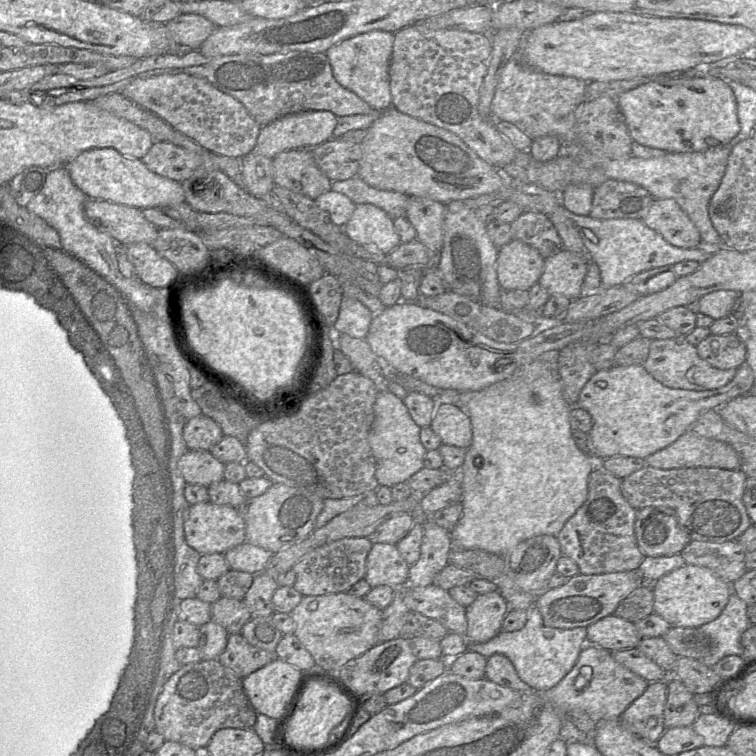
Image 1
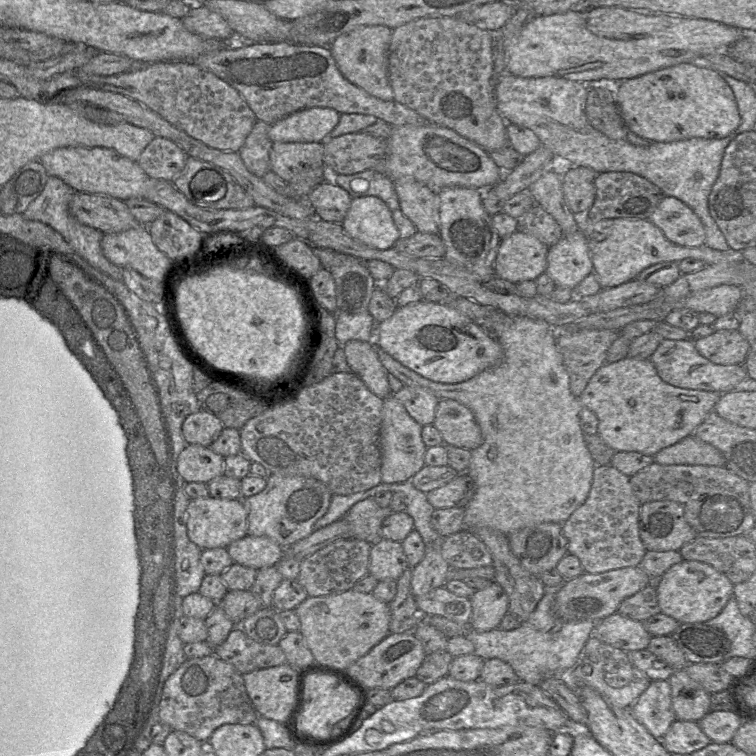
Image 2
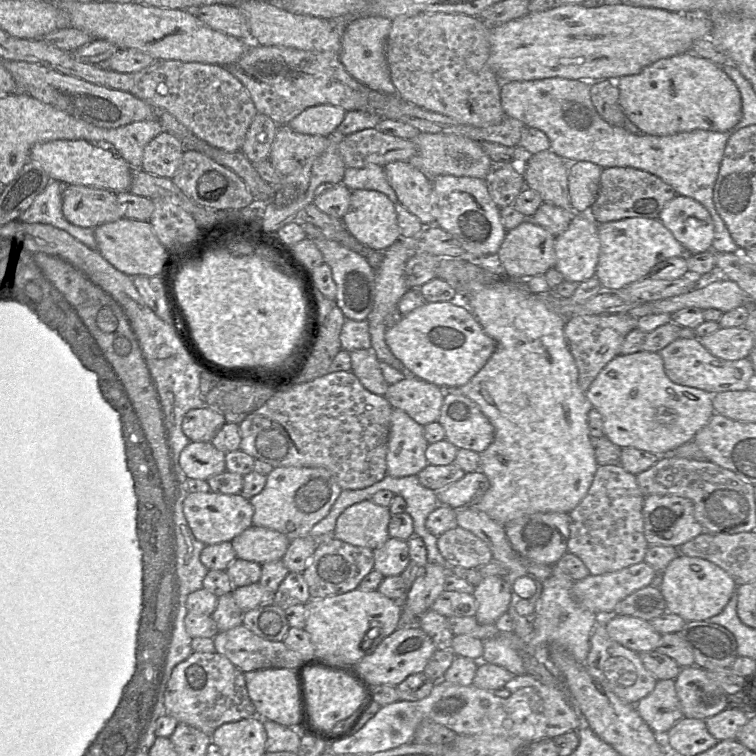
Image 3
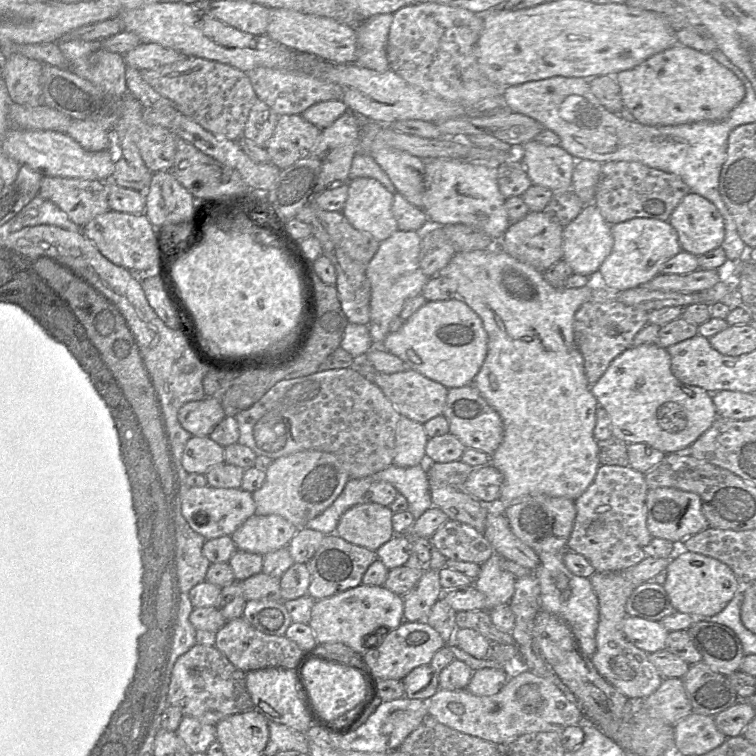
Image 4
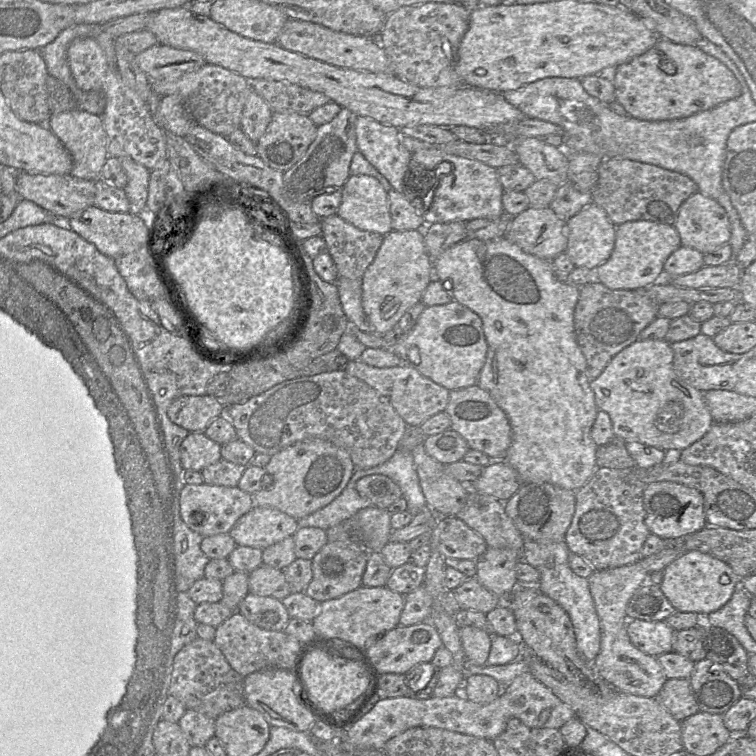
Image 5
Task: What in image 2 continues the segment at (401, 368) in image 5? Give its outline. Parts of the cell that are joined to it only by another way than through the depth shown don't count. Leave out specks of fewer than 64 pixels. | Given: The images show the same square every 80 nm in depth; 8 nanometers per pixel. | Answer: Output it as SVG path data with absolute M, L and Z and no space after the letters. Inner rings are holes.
M404 385L398 392L392 393L392 396L421 426L433 423L436 407L440 401L435 395L419 387Z

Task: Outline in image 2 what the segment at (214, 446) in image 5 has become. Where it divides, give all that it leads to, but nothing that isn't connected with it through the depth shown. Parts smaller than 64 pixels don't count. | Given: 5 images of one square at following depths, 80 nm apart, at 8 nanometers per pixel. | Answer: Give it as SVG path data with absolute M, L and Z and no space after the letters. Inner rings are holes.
M188 444L178 457L177 469L187 483L208 483L223 475L224 457L209 446Z

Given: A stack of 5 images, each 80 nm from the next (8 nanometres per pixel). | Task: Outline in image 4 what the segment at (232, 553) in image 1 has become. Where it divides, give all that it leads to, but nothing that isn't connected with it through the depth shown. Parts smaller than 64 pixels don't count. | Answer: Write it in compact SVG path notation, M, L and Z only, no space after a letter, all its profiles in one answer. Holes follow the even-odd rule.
M253 514L232 534L237 550L265 555L286 547L298 528L282 516Z

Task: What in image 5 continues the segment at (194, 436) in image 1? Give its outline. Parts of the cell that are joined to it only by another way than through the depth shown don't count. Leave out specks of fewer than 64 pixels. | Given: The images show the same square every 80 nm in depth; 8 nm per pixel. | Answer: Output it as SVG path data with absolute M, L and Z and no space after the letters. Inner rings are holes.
M185 395L176 398L168 408L168 416L175 424L189 432L204 432L226 407L211 395Z

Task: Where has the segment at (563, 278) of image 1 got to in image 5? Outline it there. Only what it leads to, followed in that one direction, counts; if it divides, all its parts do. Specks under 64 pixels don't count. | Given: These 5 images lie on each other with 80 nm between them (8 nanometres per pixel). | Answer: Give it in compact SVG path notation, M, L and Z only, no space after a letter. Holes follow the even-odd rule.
M593 202L566 222L567 248L565 253L575 267L595 270L612 254L616 241L616 225L611 222L603 208Z

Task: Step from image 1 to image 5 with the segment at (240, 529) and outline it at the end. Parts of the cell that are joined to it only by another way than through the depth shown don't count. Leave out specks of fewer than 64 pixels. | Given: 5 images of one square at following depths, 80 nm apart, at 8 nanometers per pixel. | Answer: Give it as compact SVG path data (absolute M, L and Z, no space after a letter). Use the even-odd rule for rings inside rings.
M186 484L180 495L180 512L185 524L203 537L229 533L236 521L254 506L251 494L238 486Z

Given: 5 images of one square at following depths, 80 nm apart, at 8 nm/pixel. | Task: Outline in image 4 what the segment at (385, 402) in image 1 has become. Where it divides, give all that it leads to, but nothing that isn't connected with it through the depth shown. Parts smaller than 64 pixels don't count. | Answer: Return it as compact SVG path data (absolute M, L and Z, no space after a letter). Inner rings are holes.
M401 416L396 426L393 464L412 467L426 463L428 439L421 423Z

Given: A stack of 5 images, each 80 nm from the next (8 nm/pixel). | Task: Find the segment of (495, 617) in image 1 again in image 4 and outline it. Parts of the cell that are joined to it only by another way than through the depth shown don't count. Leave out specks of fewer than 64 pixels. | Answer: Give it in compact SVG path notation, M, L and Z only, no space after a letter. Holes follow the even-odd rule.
M494 553L480 567L480 574L474 581L475 587L485 596L485 610L508 605L514 594L516 577L501 567L502 558Z

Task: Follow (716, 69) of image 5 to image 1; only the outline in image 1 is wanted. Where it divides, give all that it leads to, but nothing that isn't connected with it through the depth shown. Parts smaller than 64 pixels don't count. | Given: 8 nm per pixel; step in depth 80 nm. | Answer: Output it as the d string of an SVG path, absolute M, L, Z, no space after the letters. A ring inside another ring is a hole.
M665 76L629 90L616 99L633 142L665 152L699 152L730 142L740 131L737 101L728 82L720 77Z

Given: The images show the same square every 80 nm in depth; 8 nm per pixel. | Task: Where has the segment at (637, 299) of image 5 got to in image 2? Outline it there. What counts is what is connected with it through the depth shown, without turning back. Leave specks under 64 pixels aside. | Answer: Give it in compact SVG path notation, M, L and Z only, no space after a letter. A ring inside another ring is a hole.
M580 329L557 339L574 396L581 396L592 376L606 363L607 351L619 335L619 331L609 329Z

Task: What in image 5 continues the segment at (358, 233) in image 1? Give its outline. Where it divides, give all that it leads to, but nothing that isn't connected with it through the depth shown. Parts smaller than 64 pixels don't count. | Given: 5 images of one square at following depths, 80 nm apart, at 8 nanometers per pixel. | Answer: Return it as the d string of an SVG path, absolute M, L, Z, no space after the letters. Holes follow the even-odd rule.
M350 175L343 187L337 216L368 232L383 236L392 231L388 192L369 175Z

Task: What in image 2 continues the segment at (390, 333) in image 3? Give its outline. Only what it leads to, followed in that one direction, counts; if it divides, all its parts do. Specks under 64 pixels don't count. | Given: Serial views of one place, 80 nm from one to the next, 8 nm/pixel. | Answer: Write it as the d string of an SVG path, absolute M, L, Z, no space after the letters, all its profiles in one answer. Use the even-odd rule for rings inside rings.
M421 300L396 308L388 319L375 324L373 343L408 369L433 382L456 384L496 366L503 356L498 341L447 303Z

